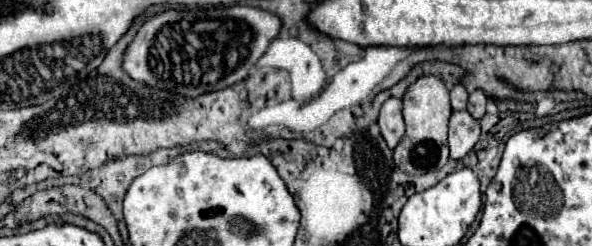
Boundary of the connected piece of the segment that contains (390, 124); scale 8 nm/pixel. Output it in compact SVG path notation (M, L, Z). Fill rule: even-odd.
M389 98L383 106L381 106L381 116L379 116L379 128L381 128L381 136L385 138L387 146L393 150L399 140L405 134L405 122L403 122L403 104L399 98Z

